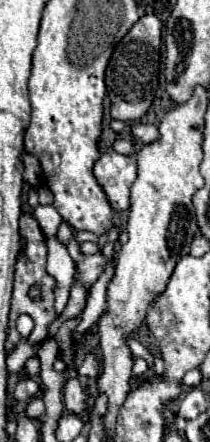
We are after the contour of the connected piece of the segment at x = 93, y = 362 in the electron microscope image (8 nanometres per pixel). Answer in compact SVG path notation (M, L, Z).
M88 353L88 355L82 359L82 363L78 365L78 373L80 373L80 375L84 375L84 377L90 377L90 379L98 377L98 371L100 371L98 357L96 357L96 355L92 355L92 353Z

